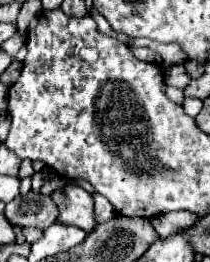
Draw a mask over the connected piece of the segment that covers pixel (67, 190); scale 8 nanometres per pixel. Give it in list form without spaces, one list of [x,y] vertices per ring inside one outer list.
[[[67,183],[59,189],[55,189],[51,199],[55,199],[55,205],[59,207],[57,223],[67,223],[67,225],[79,227],[87,233],[93,229],[93,225],[95,225],[93,197],[85,189],[77,187],[73,183]]]

